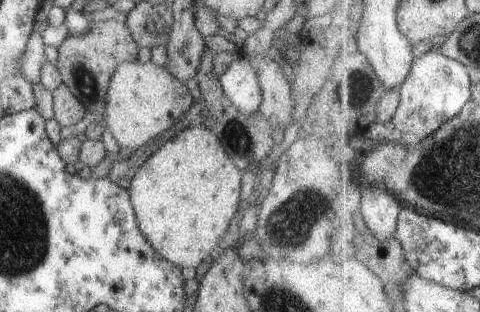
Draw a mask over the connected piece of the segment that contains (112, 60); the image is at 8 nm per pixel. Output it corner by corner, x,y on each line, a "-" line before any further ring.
114,18
91,23
89,31
83,35
68,35
56,48
56,67
59,77
69,89
71,95
83,104
86,111
97,116
100,121
105,108
105,95
109,77
115,67
123,61
135,61
138,57
138,47
131,37
127,26

